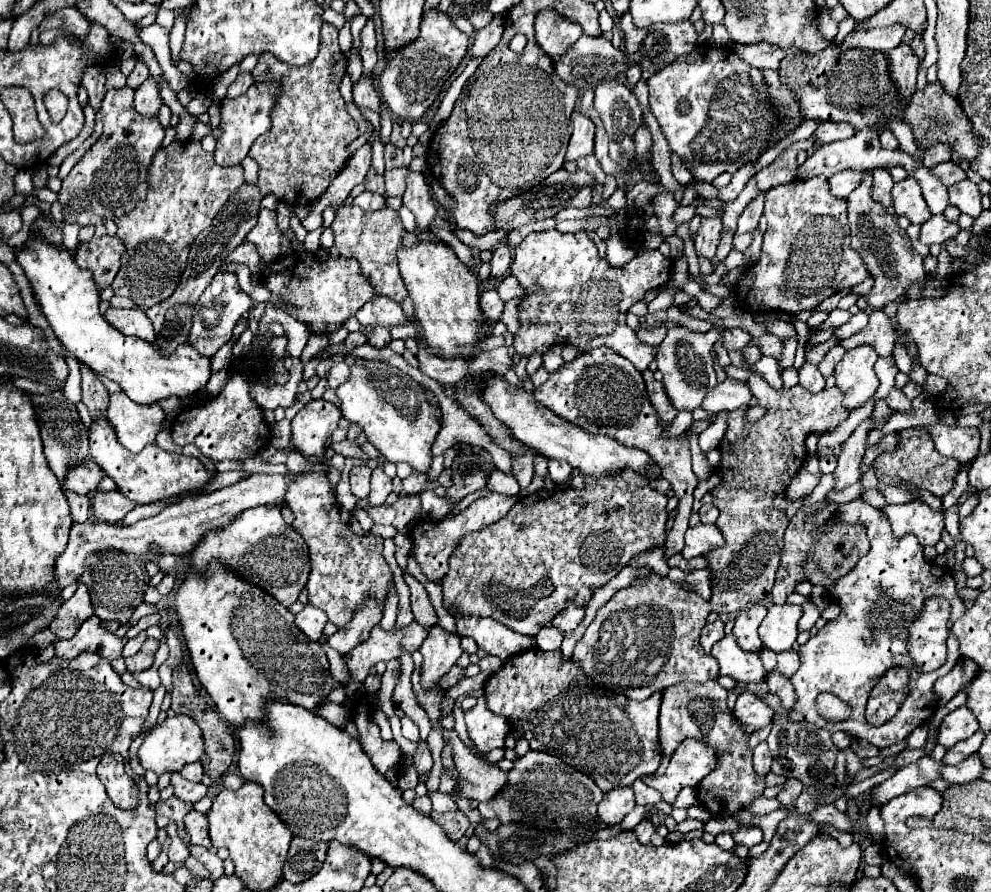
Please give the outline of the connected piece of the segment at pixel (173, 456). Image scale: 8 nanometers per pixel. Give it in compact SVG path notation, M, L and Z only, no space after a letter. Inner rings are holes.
M98 418L98 422L92 420L90 424L90 456L116 482L118 490L138 504L150 504L178 496L180 492L200 490L212 478L198 458L180 452L166 452L156 442L146 446L140 454L130 454L130 450L118 442L112 424L106 418Z

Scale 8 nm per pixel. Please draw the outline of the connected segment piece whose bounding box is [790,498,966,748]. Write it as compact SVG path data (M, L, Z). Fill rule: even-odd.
M858 498L848 504L840 504L834 518L816 528L814 540L818 540L822 534L826 534L828 526L832 526L834 522L864 524L872 548L864 556L864 560L860 560L856 564L854 570L850 570L846 576L842 576L838 580L830 578L818 564L814 564L812 556L804 562L804 574L806 574L808 582L812 586L822 586L824 590L828 590L828 594L842 608L842 612L836 620L832 620L824 628L820 628L818 634L812 636L804 646L800 646L800 662L802 664L790 680L796 690L796 704L792 710L802 712L806 722L810 722L818 728L826 728L830 732L842 730L858 740L866 740L878 748L886 748L886 746L898 744L914 728L918 728L930 720L930 716L938 708L932 686L934 686L936 678L944 676L956 664L956 660L960 656L958 642L950 634L948 660L944 666L940 666L938 670L934 670L930 674L918 674L918 670L908 654L908 630L910 630L910 624L914 622L914 616L918 616L924 602L934 596L946 598L950 602L950 606L952 606L952 614L948 620L950 626L956 622L956 618L962 618L966 608L964 608L962 598L958 596L958 588L956 588L956 582L954 582L950 570L930 564L924 558L924 552L922 552L924 548L918 544L918 540L912 534L898 540L892 536L890 524L886 520L878 520L878 518L884 518L884 514L880 510L872 508L862 498ZM890 666L908 668L908 672L912 674L910 692L908 692L910 696L906 698L904 706L900 706L900 712L890 722L886 722L882 726L870 726L868 722L864 722L864 706L866 706L870 690L874 688L874 682ZM820 692L832 692L840 700L850 704L852 716L846 722L838 722L838 724L826 722L820 714L814 712L814 698Z

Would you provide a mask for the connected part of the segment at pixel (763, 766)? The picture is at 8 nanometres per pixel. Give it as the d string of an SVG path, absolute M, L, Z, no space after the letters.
M760 742L754 748L754 770L764 776L770 770L770 764L772 764L772 754L770 754L766 742Z

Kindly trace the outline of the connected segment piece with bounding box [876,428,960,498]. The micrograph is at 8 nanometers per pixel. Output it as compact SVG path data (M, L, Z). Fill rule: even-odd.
M924 428L902 430L902 432L898 432L898 438L900 438L900 442L898 442L896 450L884 452L876 458L878 480L884 480L884 484L890 484L890 486L894 486L900 480L906 480L922 490L932 492L938 498L942 498L946 492L950 492L950 488L954 484L954 476L960 470L960 462L954 458L946 458L946 456L938 454L934 448L934 442L930 440L930 436Z

